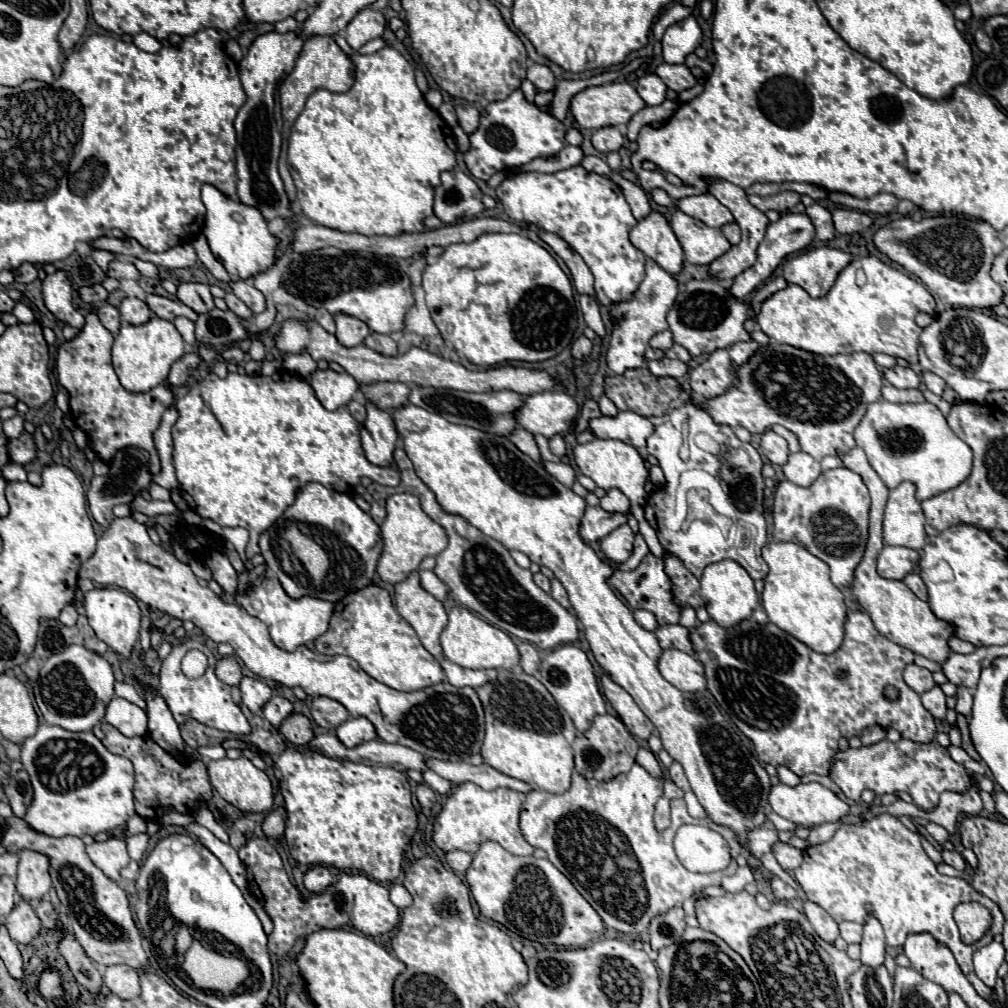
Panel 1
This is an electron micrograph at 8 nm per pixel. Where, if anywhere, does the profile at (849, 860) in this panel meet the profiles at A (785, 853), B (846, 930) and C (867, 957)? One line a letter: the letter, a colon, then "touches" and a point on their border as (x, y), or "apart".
A: touches (801, 863)
B: touches (852, 921)
C: touches (880, 925)

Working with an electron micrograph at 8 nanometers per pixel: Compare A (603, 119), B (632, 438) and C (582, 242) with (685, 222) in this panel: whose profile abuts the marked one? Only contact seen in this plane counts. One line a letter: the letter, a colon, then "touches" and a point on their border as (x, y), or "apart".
A: apart
B: apart
C: apart

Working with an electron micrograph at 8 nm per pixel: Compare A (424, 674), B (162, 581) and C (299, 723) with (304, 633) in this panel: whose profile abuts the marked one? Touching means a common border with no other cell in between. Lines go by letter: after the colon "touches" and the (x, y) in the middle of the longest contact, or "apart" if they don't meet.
A: touches (328, 626)
B: touches (268, 631)
C: apart

